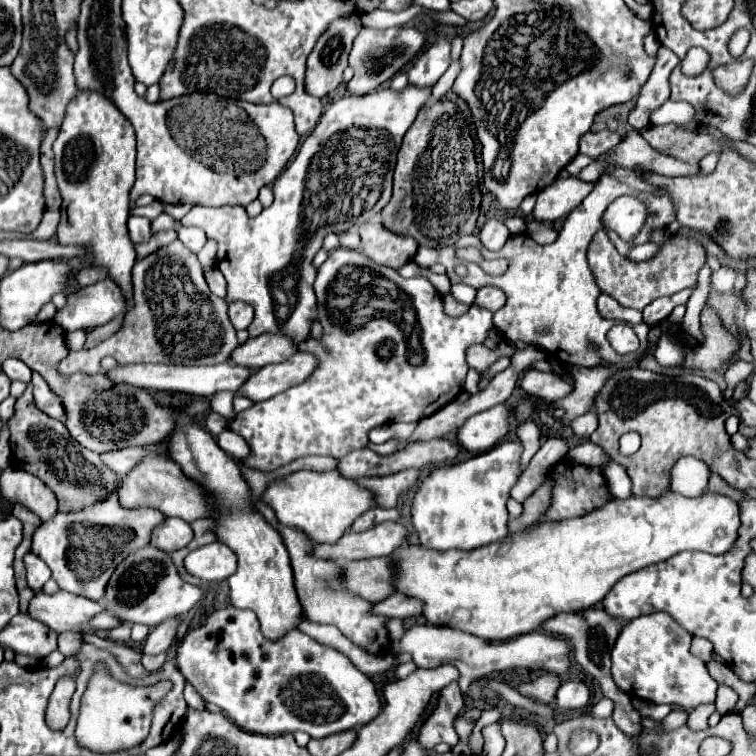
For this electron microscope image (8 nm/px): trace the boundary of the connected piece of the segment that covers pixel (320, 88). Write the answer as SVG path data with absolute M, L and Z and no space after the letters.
M346 16L346 18L334 20L334 24L330 24L326 34L322 34L322 38L316 42L306 64L306 92L308 94L316 98L324 98L328 92L332 92L342 82L342 72L348 66L348 52L360 28L362 28L362 22L358 16Z

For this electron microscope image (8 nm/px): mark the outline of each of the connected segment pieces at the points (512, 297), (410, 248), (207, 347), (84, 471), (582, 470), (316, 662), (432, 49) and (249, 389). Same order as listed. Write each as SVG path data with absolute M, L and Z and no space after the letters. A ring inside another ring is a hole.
M608 168L594 184L592 192L580 202L578 208L574 208L574 212L566 218L566 224L560 232L560 236L556 238L556 242L552 244L536 244L536 242L526 233L512 234L508 238L502 250L498 252L490 252L482 246L478 234L470 234L470 236L462 236L454 246L450 248L420 248L414 262L420 266L432 266L432 256L442 258L442 264L446 266L446 274L450 278L452 284L456 282L464 282L468 286L474 288L482 288L482 286L496 286L506 290L508 302L502 310L494 312L494 326L496 330L510 342L522 342L522 344L530 344L530 346L538 346L542 350L546 350L550 356L554 356L558 362L570 366L570 364L578 364L578 366L598 366L600 362L620 362L624 360L624 356L616 354L616 350L610 346L606 334L608 330L618 324L618 320L606 320L598 314L596 310L596 300L602 294L594 274L588 266L586 260L586 252L590 246L590 240L594 238L594 234L598 230L604 230L602 224L602 214L606 212L608 204L614 202L618 196L636 196L642 202L646 202L648 206L648 218L646 224L642 228L642 232L636 236L636 242L624 242L616 232L606 230L606 234L610 236L610 240L614 242L616 250L630 258L630 250L638 244L646 244L650 242L650 236L654 230L662 228L666 230L666 226L676 220L676 206L670 198L670 194L666 194L660 188L650 186L648 182L642 180L644 170L640 168ZM462 246L476 246L480 248L484 258L508 258L510 260L510 268L499 276L491 276L486 274L478 264L472 262L460 262L466 264L468 274L464 278L460 278L454 268L458 266L456 260L456 250ZM538 330L546 330L546 334L538 334Z
M368 220L360 226L362 236L362 252L388 268L400 268L410 262L418 250L418 244L410 236L398 236L382 226L380 220Z
M180 240L164 246L158 254L150 254L150 258L136 260L132 270L132 286L134 308L128 310L122 330L96 348L70 352L70 356L60 364L64 374L74 374L78 370L87 374L98 373L104 356L116 358L122 366L138 362L182 366L220 364L228 362L230 354L240 346L236 330L230 326L226 314L226 302L210 292L198 256L182 246Z
M30 386L16 400L16 414L10 420L10 448L14 456L12 466L38 476L56 494L62 512L88 508L118 492L120 476L112 472L96 452L86 450L78 442L74 442L60 420L40 412L34 404ZM82 452L86 456L82 456Z
M564 458L562 462L554 464L548 470L546 480L552 484L552 502L550 502L546 514L542 516L542 520L538 520L534 526L542 524L542 522L564 520L564 518L572 518L572 516L588 514L612 500L612 494L608 492L608 484L606 484L606 478L604 478L604 472L600 466L584 466L574 460Z
M226 606L222 610L212 612L204 626L200 626L196 630L188 630L188 634L184 636L184 640L180 642L180 646L176 650L176 660L180 664L180 672L184 674L184 678L196 688L196 692L206 702L212 702L212 704L220 706L224 710L224 714L232 722L236 722L240 728L244 728L248 732L254 732L254 734L256 732L258 734L290 734L290 732L302 730L302 732L308 732L312 738L324 738L324 736L330 736L330 734L336 734L336 732L344 732L344 730L360 730L362 726L366 726L368 722L372 722L382 712L380 694L376 692L374 682L366 674L362 674L360 670L356 670L356 666L344 654L340 654L340 652L336 652L336 650L332 650L328 646L318 644L316 640L312 640L310 636L302 634L300 630L294 630L292 634L286 634L286 638L282 638L280 642L270 642L270 640L262 638L262 632L260 632L260 626L258 626L258 618L250 610L238 610L234 606Z
M438 38L432 42L408 70L410 84L432 86L450 66L450 40Z
M296 352L292 358L288 358L282 364L270 364L264 366L262 370L256 370L248 382L238 390L238 394L262 402L268 400L290 386L296 386L304 382L312 372L318 368L318 358L310 352Z

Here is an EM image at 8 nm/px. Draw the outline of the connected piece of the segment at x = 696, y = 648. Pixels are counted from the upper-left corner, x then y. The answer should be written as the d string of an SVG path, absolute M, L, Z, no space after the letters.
M692 638L692 648L690 648L690 652L692 652L696 658L700 658L702 662L710 662L710 660L712 660L712 644L710 644L710 640L706 640L706 638Z

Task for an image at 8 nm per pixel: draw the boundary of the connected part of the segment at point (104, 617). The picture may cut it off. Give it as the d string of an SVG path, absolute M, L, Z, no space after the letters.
M101 612L97 614L90 621L90 626L94 629L112 629L123 624L119 619L115 618L108 612Z

